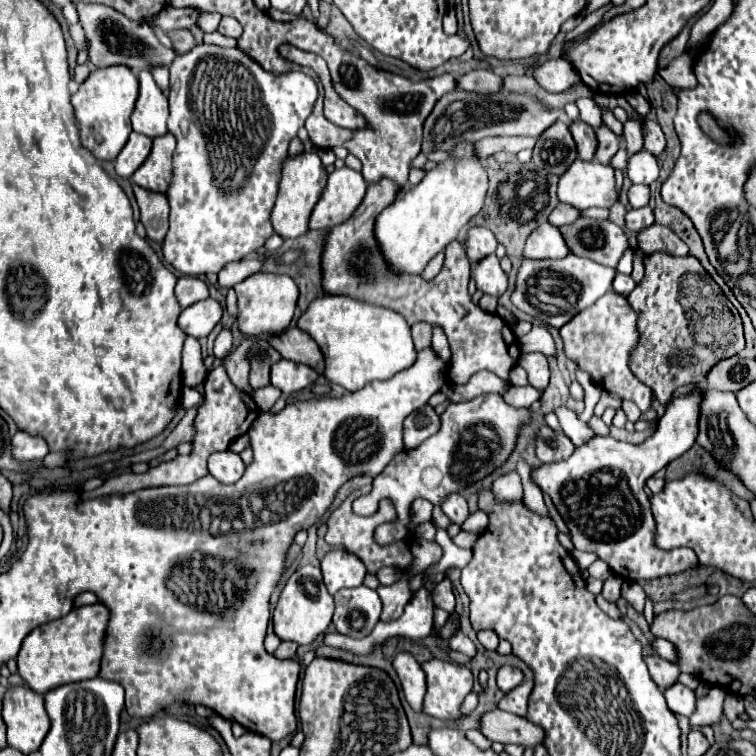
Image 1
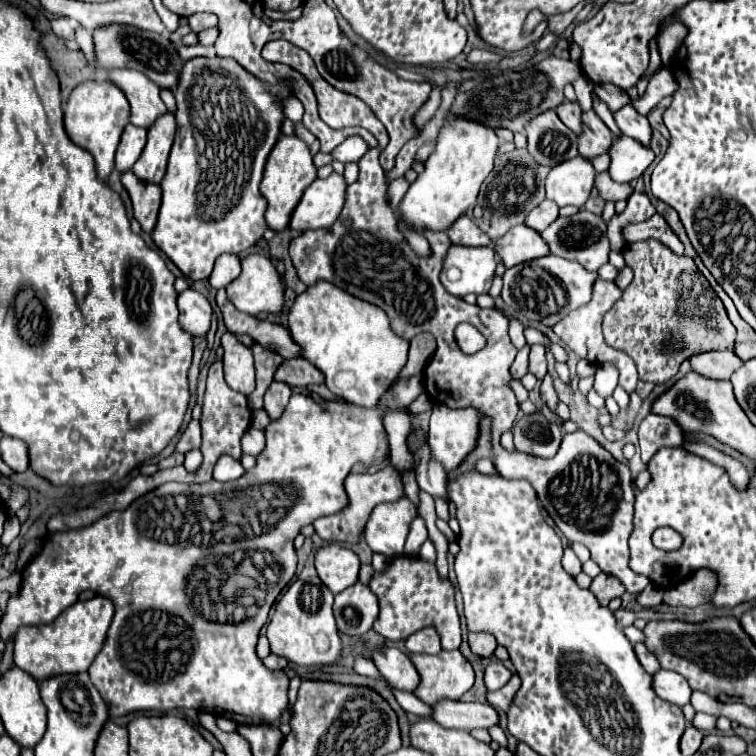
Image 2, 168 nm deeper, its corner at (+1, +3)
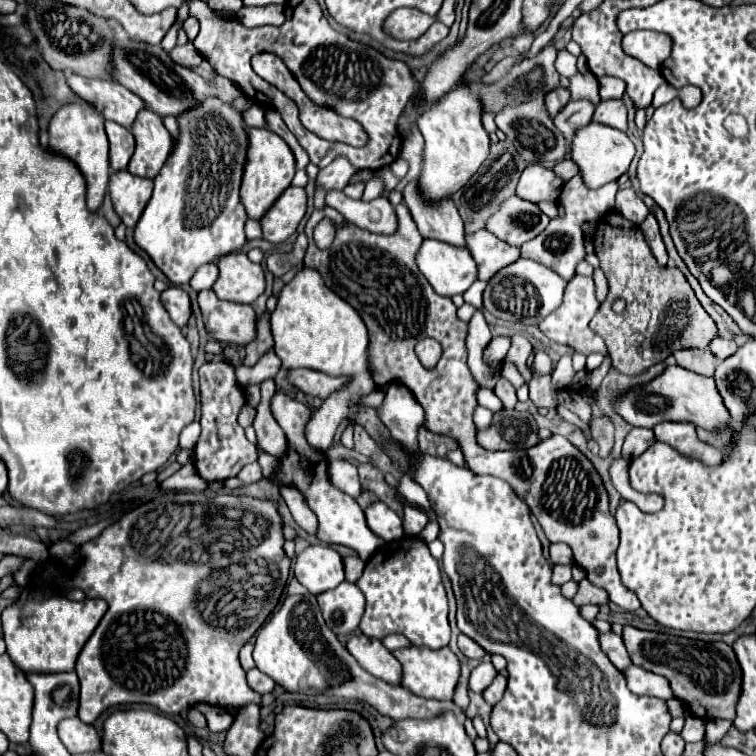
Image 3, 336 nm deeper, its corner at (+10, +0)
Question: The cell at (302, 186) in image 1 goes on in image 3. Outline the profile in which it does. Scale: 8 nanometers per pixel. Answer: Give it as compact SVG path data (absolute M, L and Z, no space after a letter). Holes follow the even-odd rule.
M248 128L250 134L250 148L244 166L242 178L242 204L252 220L262 220L262 216L274 206L274 200L292 184L296 174L296 158L290 146L272 130L266 128Z

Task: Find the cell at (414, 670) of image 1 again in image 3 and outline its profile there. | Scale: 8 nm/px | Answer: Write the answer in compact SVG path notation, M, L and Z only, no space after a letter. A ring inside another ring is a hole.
M354 634L348 644L348 652L358 660L358 664L372 676L386 680L386 684L400 684L402 668L400 662L384 648L380 640L368 638L364 634Z

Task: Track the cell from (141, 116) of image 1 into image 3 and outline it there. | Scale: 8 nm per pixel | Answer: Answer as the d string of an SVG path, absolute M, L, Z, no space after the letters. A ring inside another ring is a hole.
M68 72L66 80L70 88L84 100L90 100L106 120L114 120L124 128L132 128L138 112L146 106L140 96L114 80L86 78L74 72Z

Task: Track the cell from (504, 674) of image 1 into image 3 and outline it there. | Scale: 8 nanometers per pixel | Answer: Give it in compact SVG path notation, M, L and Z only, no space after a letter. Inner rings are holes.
M480 662L480 664L472 670L472 674L470 674L470 690L472 690L472 692L484 692L484 690L492 684L492 680L494 680L496 674L498 674L498 672L496 672L496 668L492 666L492 662Z

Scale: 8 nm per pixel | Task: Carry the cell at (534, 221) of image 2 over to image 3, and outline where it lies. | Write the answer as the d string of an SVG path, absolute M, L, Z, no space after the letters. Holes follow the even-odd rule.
M512 196L502 202L494 216L490 216L486 228L500 240L512 246L522 246L524 242L538 236L548 226L548 222L550 218L534 202Z

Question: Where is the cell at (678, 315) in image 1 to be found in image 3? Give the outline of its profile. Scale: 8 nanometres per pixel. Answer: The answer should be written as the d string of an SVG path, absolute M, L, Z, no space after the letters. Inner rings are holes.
M608 212L598 220L594 246L600 268L608 278L610 292L592 318L590 328L604 338L614 368L626 376L638 376L654 364L664 362L676 350L708 348L718 334L714 320L698 302L686 276L678 268L660 266L654 260L654 254L636 224L624 220L618 212ZM616 300L626 302L622 314L612 310Z

